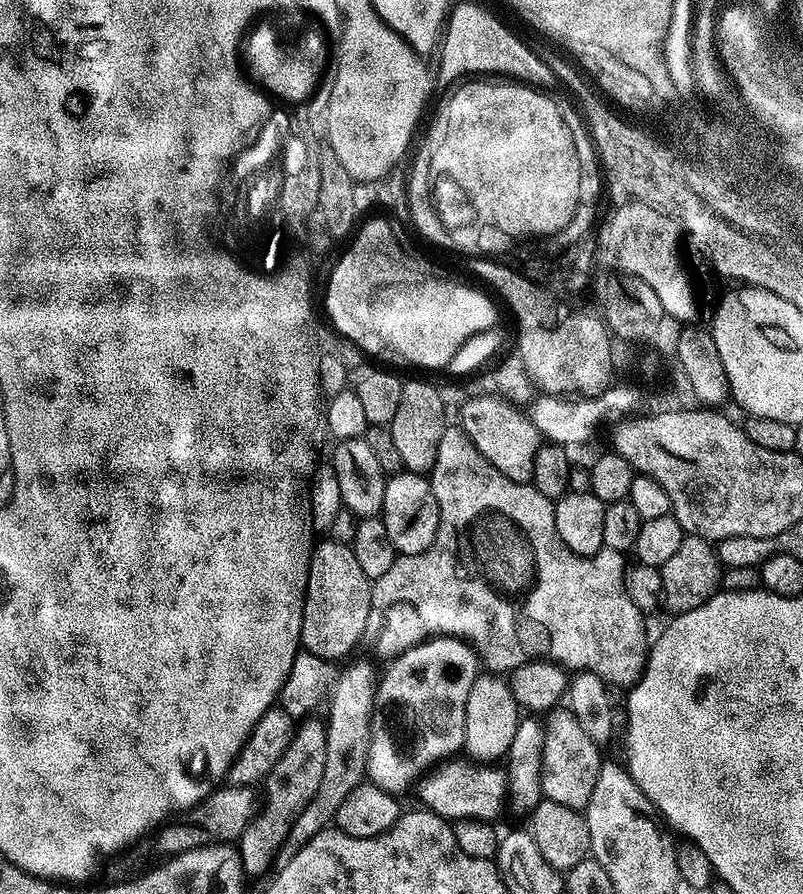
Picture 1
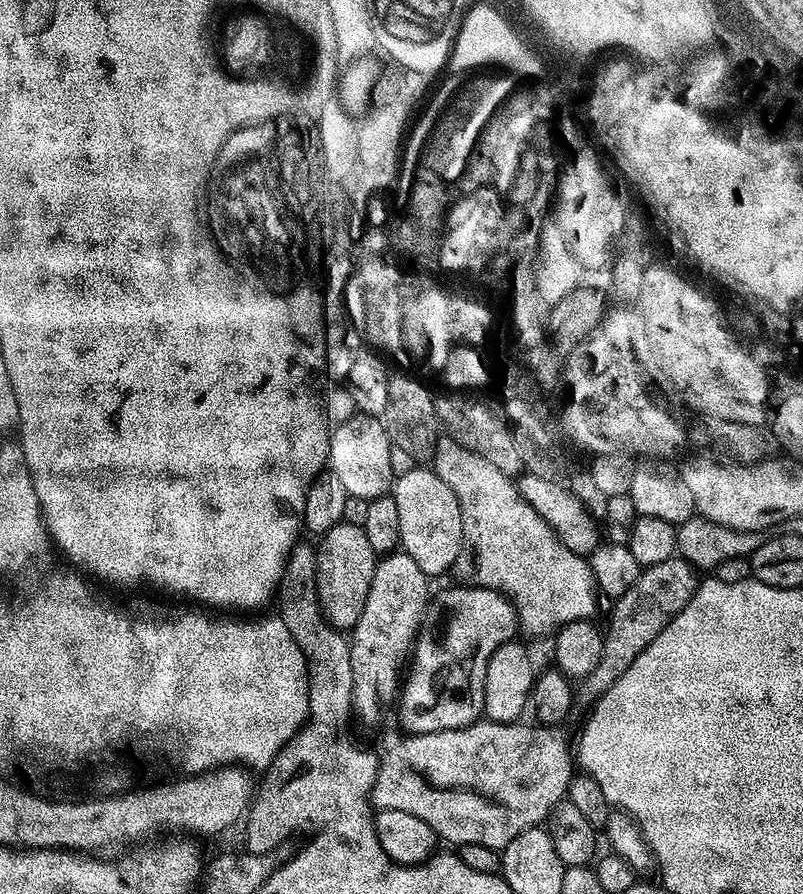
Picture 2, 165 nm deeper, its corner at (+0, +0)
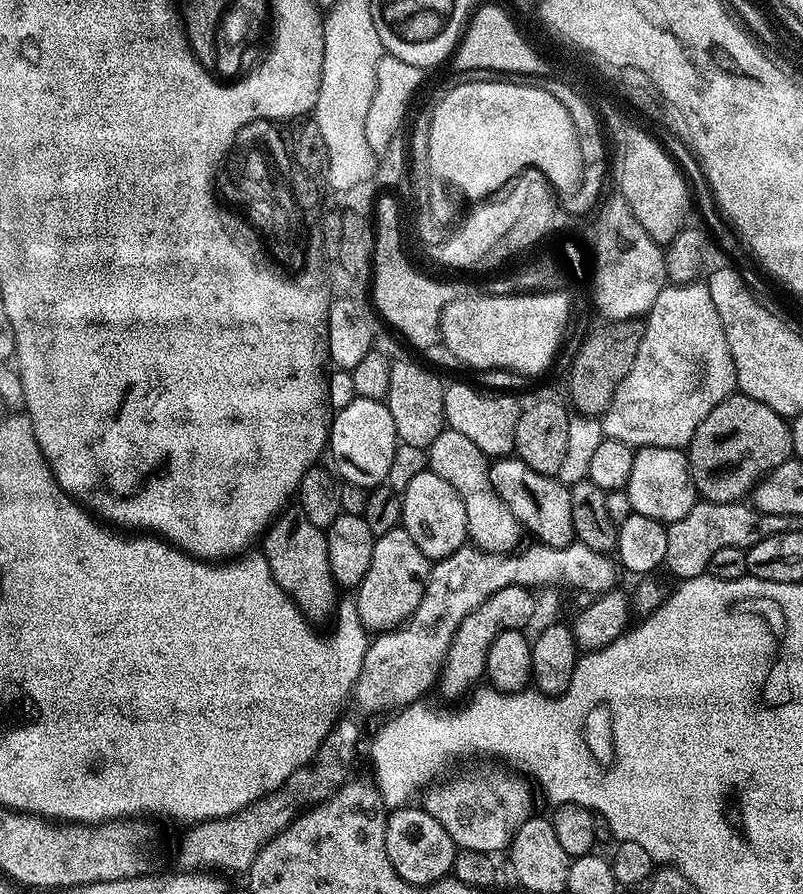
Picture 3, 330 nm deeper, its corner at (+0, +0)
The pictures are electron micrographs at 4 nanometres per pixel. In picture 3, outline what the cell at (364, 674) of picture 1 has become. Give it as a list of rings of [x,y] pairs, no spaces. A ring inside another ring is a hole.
[[[402,526],[386,530],[386,534],[377,536],[374,554],[370,558],[370,570],[366,570],[366,578],[362,578],[354,592],[356,609],[364,627],[379,634],[408,620],[414,614],[418,602],[422,602],[424,583],[428,580],[429,571],[428,556],[418,550],[418,542],[414,542],[414,538],[410,538],[410,534]]]

